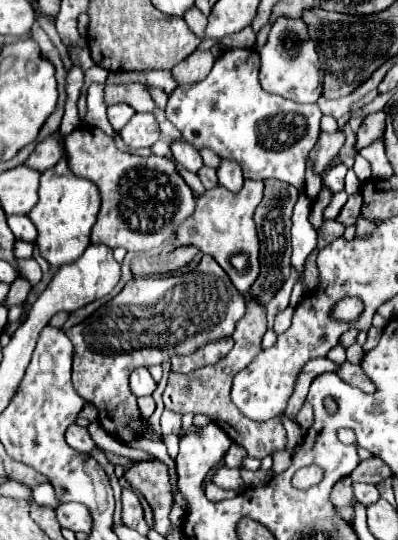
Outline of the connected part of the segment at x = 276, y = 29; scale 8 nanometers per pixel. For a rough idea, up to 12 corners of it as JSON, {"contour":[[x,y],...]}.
{"contour":[[280,17],[260,51],[260,83],[316,103],[322,69],[304,21]]}

